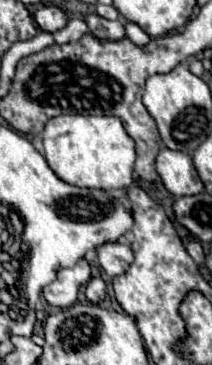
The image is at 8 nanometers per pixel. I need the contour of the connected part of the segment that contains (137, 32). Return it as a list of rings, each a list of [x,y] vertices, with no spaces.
[[[127,21],[127,23],[125,23],[125,29],[127,29],[127,37],[129,37],[135,45],[145,45],[145,43],[151,41],[151,37],[149,37],[137,23]]]

